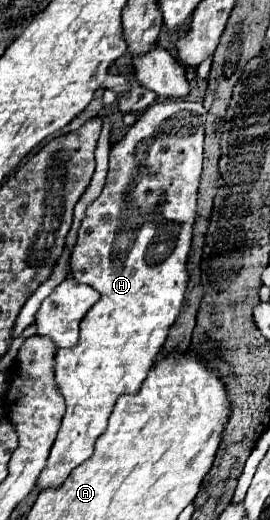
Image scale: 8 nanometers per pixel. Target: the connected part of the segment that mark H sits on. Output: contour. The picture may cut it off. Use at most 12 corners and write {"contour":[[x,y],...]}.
{"contour":[[154,103],[110,151],[56,351],[38,491],[92,455],[180,313],[204,105]]}

